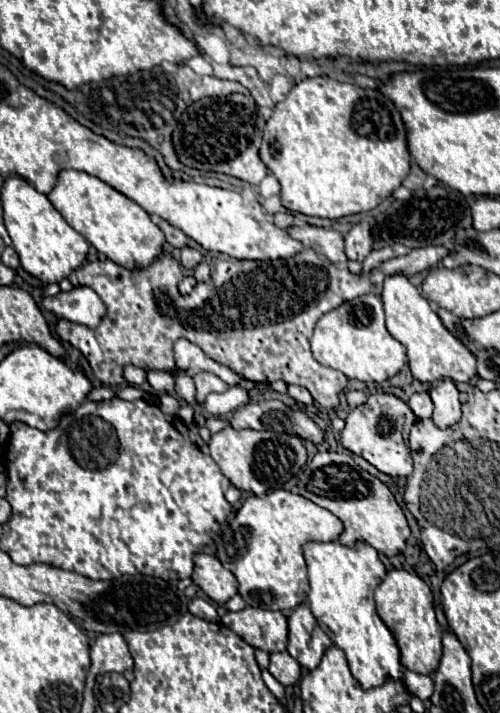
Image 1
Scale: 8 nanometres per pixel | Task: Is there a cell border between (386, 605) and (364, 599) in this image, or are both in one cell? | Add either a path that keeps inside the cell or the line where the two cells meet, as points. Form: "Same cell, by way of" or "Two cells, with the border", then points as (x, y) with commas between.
Two cells, with the border (386, 577), (383, 577), (380, 584), (376, 586), (374, 600), (378, 616), (386, 624), (388, 630), (392, 632)

